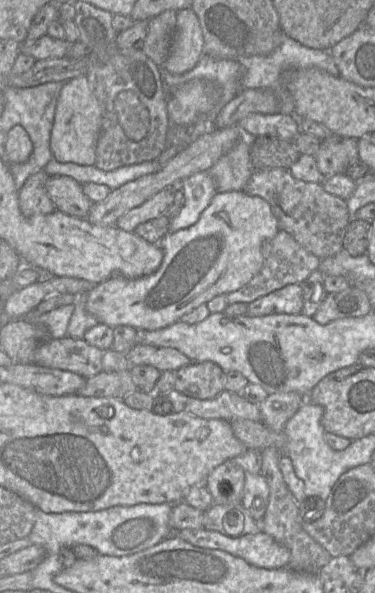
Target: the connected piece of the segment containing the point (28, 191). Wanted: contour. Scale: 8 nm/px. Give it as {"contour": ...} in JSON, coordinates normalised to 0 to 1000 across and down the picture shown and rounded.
{"contour":[[[115,285],[67,304],[48,325],[51,351],[64,364],[131,361],[149,354],[120,315],[128,298]]]}

